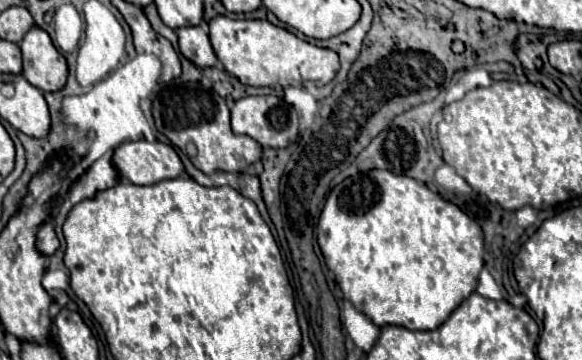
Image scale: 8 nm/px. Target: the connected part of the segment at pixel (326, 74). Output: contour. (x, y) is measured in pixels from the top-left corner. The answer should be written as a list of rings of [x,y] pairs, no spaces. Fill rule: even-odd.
[[[214,17],[210,21],[210,43],[224,69],[244,85],[254,87],[300,87],[304,81],[326,85],[340,69],[338,55],[334,51],[316,47],[304,39],[298,39],[290,31],[276,27],[268,21],[246,21]]]

